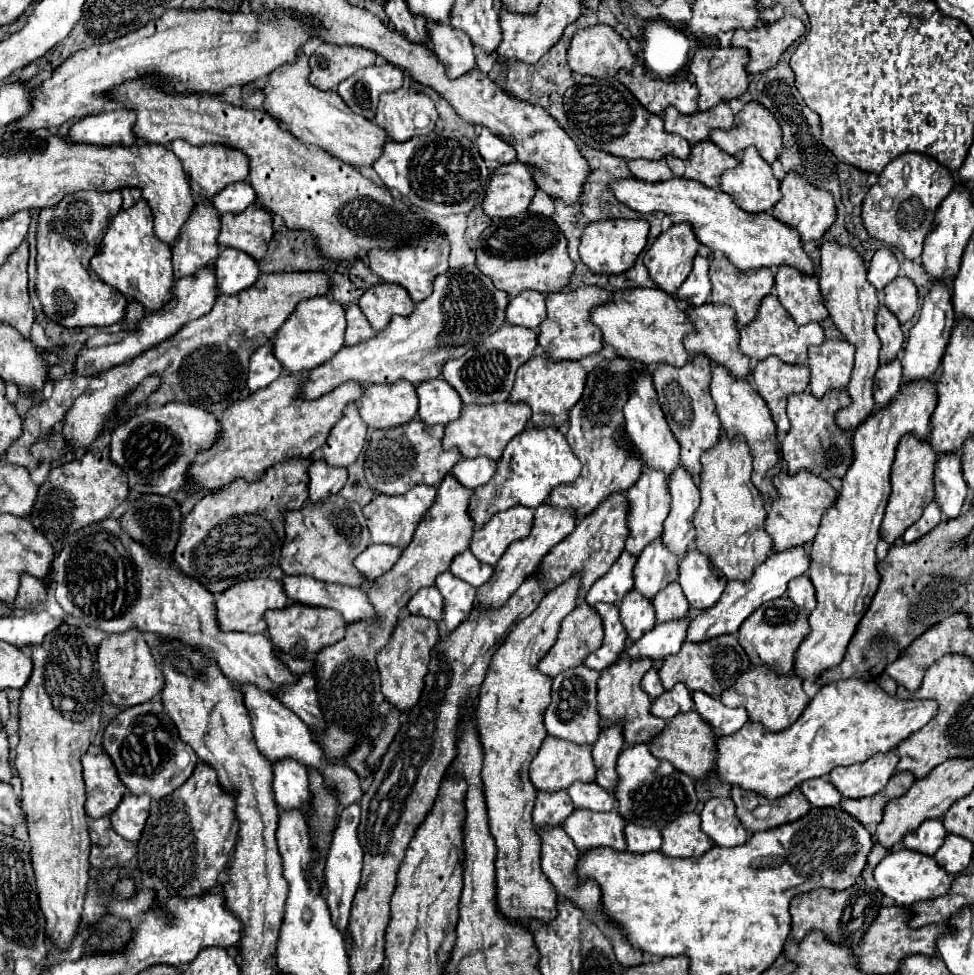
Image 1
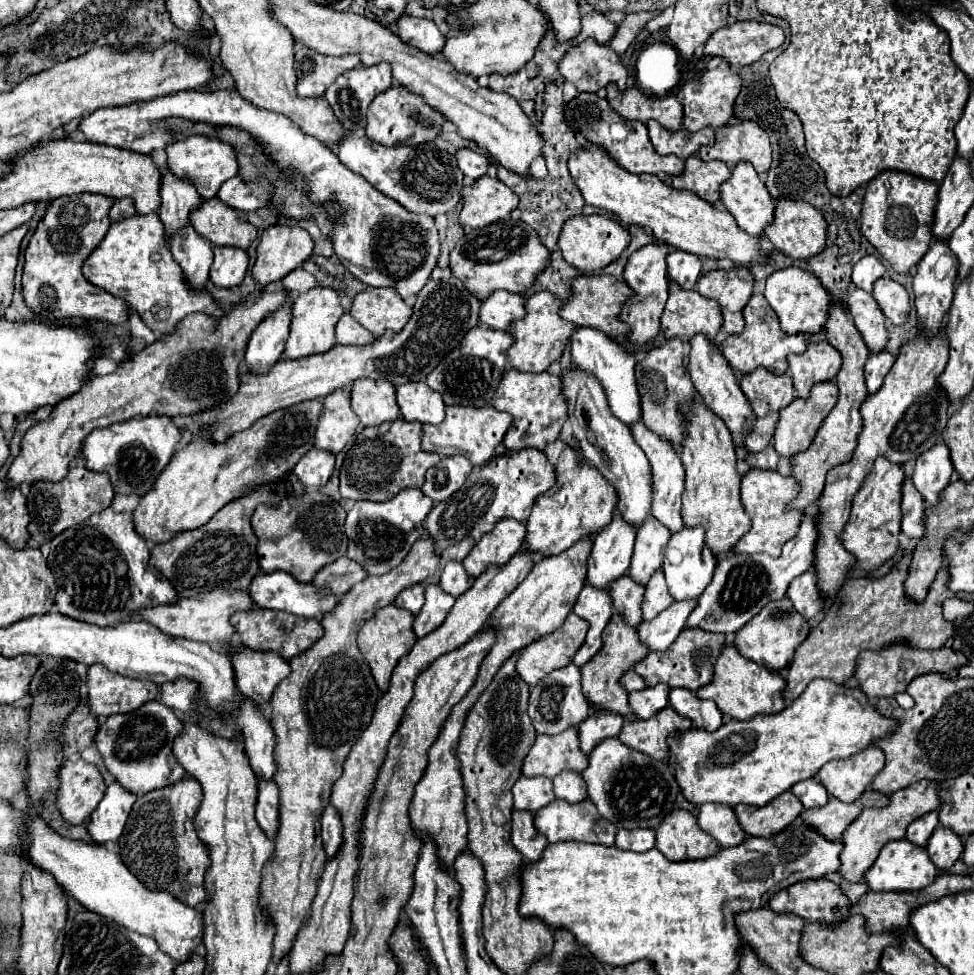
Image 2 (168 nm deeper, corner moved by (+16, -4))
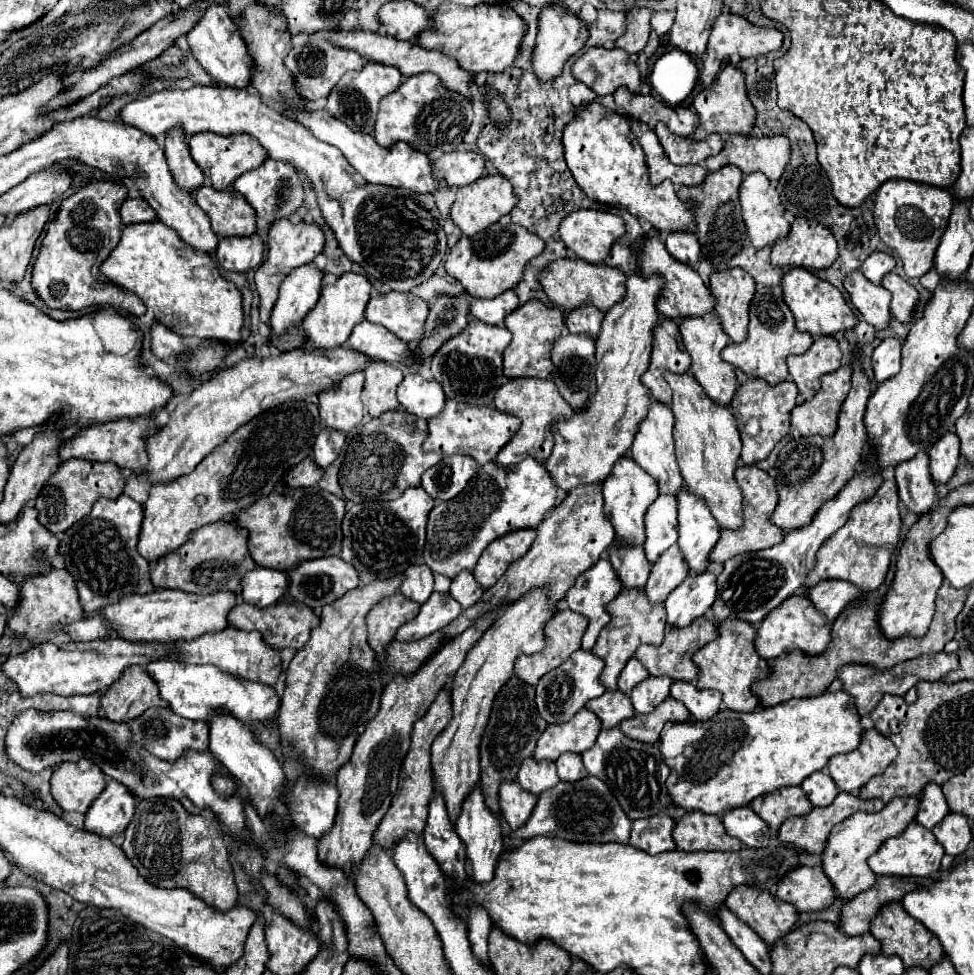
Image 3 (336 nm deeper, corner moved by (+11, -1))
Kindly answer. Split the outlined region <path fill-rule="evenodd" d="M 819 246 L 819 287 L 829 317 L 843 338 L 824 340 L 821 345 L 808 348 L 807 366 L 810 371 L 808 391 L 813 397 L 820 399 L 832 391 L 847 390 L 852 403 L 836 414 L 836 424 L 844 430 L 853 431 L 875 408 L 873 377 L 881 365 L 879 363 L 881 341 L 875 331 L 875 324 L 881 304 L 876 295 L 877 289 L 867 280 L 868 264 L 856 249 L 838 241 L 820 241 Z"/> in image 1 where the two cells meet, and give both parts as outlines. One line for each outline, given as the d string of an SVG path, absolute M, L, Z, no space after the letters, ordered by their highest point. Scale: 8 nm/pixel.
M820 241L819 246L819 287L826 310L843 338L855 347L854 368L852 368L851 379L846 387L852 403L836 414L836 424L844 430L853 431L872 414L875 408L873 377L881 365L879 363L881 341L875 331L875 324L876 314L881 304L876 295L877 289L867 280L868 264L856 252L856 249L849 248L849 245L838 241Z
M845 338L824 340L807 350L810 371L808 391L820 399L832 391L846 390L854 368L855 347Z

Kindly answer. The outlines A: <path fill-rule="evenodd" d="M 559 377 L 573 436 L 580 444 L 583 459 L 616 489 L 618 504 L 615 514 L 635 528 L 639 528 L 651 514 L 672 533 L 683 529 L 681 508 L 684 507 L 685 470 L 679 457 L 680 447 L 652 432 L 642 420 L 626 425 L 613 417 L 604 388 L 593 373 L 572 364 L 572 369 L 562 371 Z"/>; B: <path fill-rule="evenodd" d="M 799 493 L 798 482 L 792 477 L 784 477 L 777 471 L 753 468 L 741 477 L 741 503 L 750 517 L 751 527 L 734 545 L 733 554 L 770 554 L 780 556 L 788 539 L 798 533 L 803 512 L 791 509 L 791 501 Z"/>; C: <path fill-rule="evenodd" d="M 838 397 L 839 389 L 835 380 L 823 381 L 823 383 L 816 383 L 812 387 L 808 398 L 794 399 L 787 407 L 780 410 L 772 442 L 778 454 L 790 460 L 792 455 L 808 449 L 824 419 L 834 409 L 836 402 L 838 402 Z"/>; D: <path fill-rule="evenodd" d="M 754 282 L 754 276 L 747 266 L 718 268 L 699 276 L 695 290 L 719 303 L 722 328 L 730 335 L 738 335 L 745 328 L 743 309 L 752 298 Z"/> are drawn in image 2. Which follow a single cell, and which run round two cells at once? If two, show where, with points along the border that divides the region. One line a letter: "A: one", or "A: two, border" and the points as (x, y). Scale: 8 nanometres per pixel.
A: two, border (629, 425), (631, 437), (649, 463), (651, 513)
B: one
C: one
D: one

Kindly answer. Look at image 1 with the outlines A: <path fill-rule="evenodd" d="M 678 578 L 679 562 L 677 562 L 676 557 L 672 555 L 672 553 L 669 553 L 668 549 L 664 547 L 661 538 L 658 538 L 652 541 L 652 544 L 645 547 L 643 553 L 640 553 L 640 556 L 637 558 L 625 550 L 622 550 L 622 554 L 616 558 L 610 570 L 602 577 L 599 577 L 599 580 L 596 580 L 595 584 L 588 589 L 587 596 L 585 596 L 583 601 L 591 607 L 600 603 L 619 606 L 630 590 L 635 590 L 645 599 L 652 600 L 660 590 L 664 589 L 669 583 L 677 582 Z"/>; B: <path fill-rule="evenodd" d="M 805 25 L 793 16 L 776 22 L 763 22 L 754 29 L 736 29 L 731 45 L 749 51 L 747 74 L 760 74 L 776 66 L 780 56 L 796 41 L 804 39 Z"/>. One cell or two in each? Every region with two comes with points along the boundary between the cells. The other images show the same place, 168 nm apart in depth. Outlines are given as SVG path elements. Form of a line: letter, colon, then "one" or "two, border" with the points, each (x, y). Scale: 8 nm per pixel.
A: two, border (637, 558), (632, 567), (633, 589)
B: one

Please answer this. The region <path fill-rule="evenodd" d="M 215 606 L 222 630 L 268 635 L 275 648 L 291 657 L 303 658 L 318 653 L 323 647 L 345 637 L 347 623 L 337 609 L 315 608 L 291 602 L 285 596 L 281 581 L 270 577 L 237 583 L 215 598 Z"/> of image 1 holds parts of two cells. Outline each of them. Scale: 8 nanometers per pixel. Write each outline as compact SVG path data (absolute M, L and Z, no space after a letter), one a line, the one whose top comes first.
M260 578L237 583L224 590L224 593L215 598L216 616L220 628L224 631L239 631L251 634L267 635L267 624L264 615L267 611L284 609L289 605L289 598L281 581L276 579Z
M291 601L284 609L267 611L264 619L268 627L268 638L275 648L291 657L299 658L318 653L323 647L328 647L343 639L347 624L337 609L309 607L309 605Z

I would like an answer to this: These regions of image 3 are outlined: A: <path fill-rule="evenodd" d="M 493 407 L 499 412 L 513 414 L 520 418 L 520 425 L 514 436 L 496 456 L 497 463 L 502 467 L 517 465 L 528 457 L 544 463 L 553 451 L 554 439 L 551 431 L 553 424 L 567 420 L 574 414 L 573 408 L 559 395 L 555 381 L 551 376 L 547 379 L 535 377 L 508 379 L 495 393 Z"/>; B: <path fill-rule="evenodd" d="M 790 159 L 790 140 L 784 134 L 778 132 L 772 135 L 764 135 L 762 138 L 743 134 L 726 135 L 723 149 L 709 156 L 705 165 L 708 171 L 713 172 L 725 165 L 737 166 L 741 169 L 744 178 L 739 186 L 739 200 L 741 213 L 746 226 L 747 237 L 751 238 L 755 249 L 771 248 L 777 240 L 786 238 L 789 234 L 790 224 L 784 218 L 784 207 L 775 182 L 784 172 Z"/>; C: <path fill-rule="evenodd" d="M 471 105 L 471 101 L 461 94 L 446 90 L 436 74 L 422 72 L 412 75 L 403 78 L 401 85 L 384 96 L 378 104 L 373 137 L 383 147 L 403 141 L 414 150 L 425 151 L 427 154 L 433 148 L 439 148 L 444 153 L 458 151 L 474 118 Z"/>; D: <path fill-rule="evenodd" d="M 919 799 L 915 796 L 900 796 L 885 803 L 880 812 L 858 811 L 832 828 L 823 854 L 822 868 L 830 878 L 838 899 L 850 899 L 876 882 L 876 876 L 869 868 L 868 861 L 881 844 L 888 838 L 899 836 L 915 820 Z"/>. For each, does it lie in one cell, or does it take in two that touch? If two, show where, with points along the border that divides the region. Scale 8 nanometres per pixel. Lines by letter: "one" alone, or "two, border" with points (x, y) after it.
A: one
B: two, border (744, 175), (757, 170), (774, 182)
C: one
D: one

